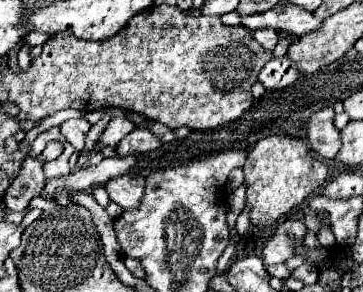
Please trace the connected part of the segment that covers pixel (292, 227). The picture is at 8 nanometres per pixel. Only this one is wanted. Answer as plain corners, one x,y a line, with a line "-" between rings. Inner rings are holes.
287,219
279,223
275,233
263,245
263,251
261,251
263,265
277,265
293,257
293,247
303,241
305,231
307,227
301,221

